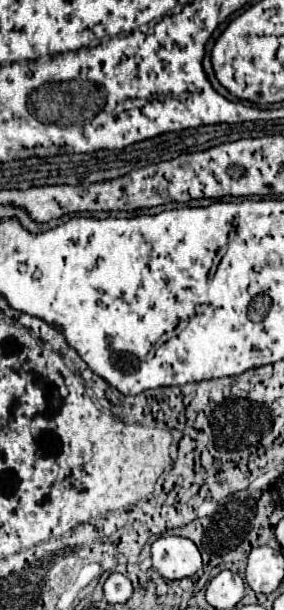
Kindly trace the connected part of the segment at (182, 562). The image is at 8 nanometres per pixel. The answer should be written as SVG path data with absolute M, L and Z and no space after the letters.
M159 537L151 545L151 559L163 579L185 579L203 567L199 549L185 537Z

